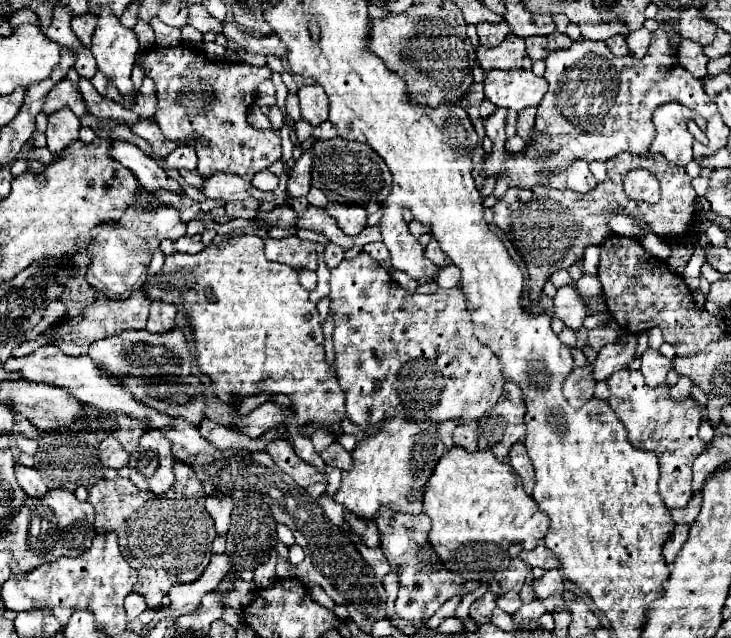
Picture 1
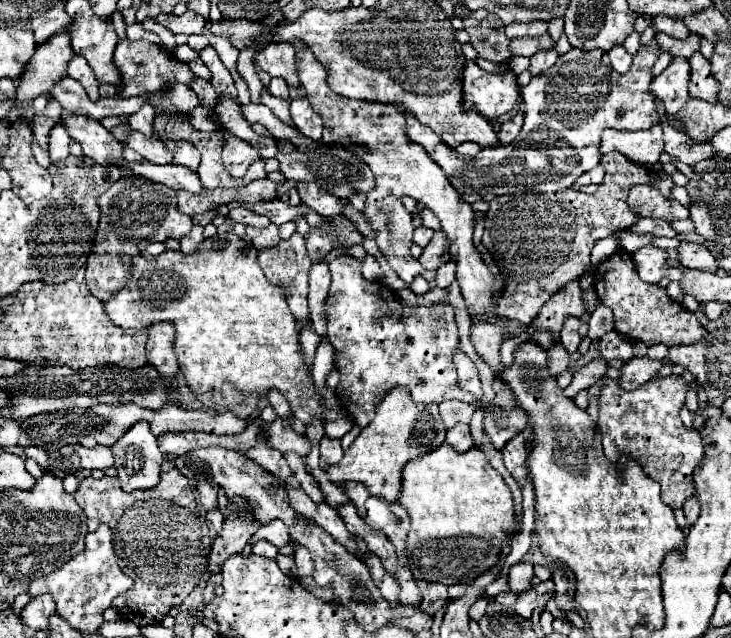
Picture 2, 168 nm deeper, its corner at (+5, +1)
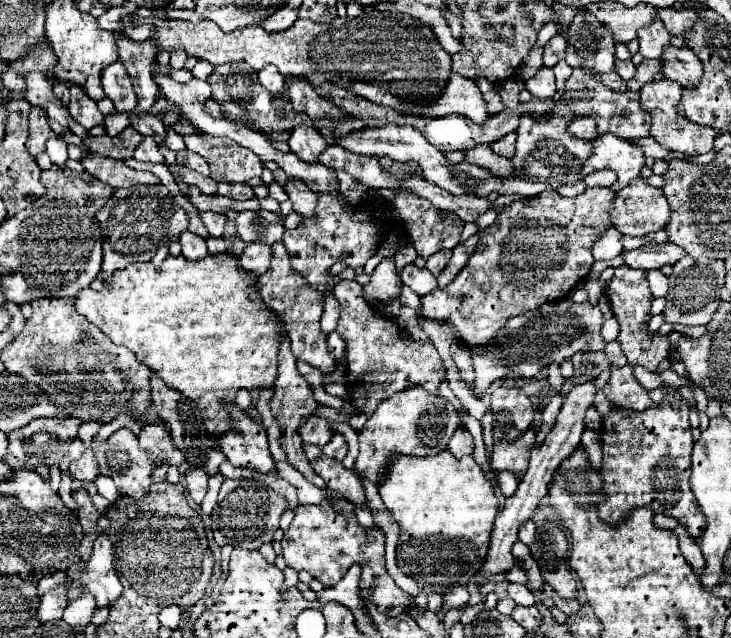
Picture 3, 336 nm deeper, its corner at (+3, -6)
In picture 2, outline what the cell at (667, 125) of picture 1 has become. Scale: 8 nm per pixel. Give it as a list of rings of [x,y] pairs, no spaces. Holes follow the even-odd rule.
[[[657,122],[649,130],[619,131],[607,129],[601,138],[601,154],[619,150],[633,162],[653,166],[663,154],[663,122]]]

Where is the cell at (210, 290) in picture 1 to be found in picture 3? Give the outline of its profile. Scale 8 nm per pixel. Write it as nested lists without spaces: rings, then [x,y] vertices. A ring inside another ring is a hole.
[[[227,253],[209,255],[205,261],[187,261],[183,255],[169,255],[161,269],[153,263],[133,263],[103,281],[101,291],[93,291],[91,287],[81,289],[75,297],[75,309],[111,337],[113,343],[125,345],[141,363],[159,373],[169,389],[197,403],[203,419],[211,421],[211,433],[221,435],[229,427],[223,403],[233,403],[239,389],[263,389],[277,379],[281,325],[275,321],[275,313],[257,297],[255,283],[257,279],[239,263],[233,263],[233,257]]]

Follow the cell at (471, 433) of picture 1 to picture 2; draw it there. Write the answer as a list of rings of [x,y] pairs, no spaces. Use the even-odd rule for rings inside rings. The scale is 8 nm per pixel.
[[[455,424],[451,430],[447,430],[447,444],[451,444],[457,452],[467,452],[473,448],[471,432],[467,424]]]

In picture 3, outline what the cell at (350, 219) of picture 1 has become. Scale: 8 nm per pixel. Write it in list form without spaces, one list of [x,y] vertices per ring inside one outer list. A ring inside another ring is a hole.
[[[289,177],[285,191],[293,203],[293,209],[303,215],[309,217],[309,213],[313,213],[313,205],[317,205],[317,193],[309,189],[309,185],[297,177]]]

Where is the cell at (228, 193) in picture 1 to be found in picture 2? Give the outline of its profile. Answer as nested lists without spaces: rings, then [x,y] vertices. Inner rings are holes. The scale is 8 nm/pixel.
[[[121,160],[119,164],[129,166],[135,174],[141,174],[153,182],[161,182],[165,186],[171,186],[173,190],[185,190],[191,194],[203,192],[199,174],[187,166],[177,166],[177,164],[159,166],[159,164],[151,164],[151,162],[127,162],[127,160]]]

